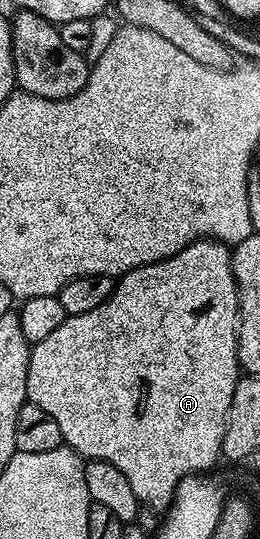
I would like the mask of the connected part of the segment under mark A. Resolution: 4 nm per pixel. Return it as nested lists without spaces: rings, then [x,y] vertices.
[[[200,240],[165,260],[133,268],[116,281],[115,291],[111,293],[109,300],[105,300],[105,304],[97,304],[93,312],[64,317],[61,328],[55,329],[50,336],[45,336],[45,340],[34,343],[29,360],[27,397],[30,402],[37,404],[37,408],[49,412],[49,416],[57,420],[57,428],[61,428],[64,443],[76,451],[80,458],[111,462],[113,468],[121,468],[121,472],[125,472],[125,480],[129,480],[130,486],[133,487],[133,496],[137,496],[140,504],[156,512],[166,512],[174,500],[179,481],[191,475],[202,475],[211,470],[209,468],[215,461],[220,461],[227,413],[233,404],[233,392],[240,377],[239,289],[231,267],[231,250],[222,242]]]

